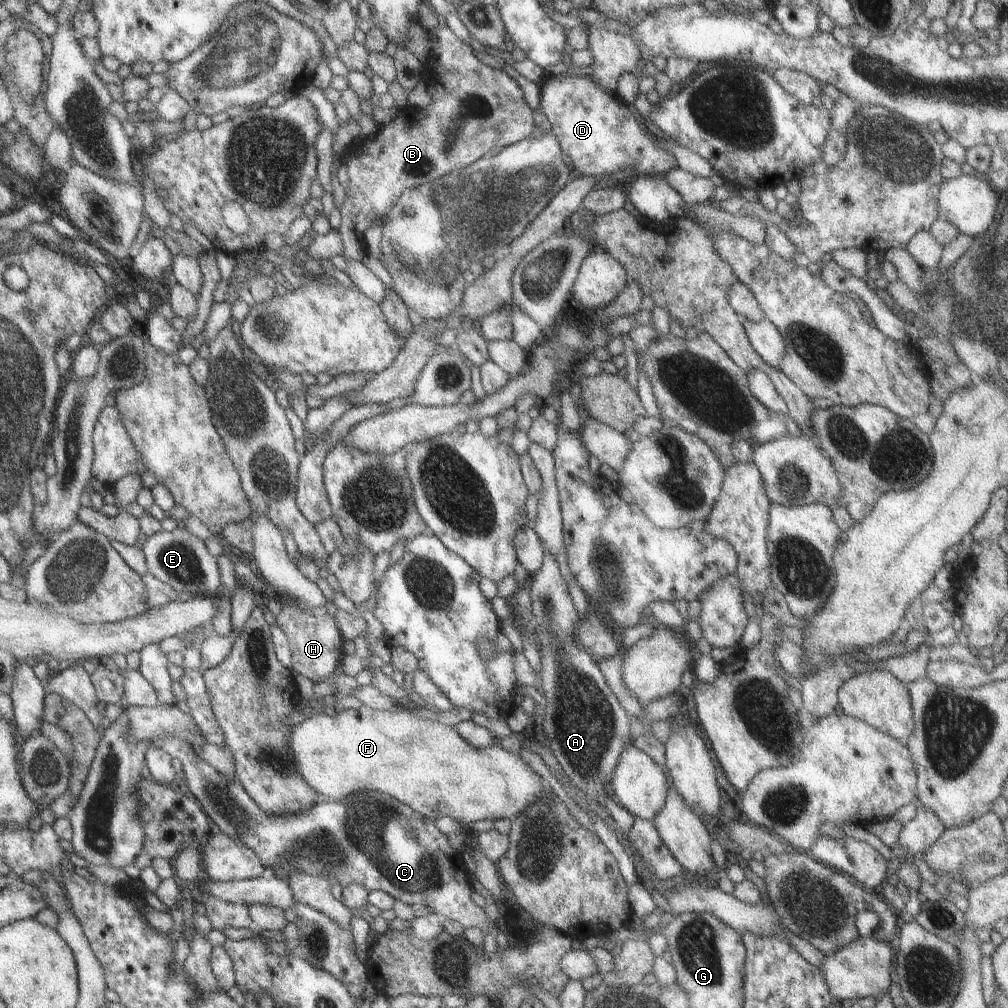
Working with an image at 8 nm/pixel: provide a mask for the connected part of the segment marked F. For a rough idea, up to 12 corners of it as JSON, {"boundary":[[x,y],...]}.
{"boundary":[[400,709],[293,727],[299,778],[433,822],[512,821],[544,780],[497,741]]}

